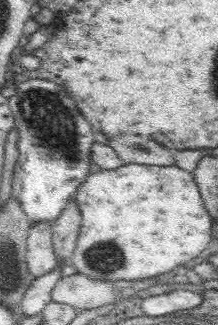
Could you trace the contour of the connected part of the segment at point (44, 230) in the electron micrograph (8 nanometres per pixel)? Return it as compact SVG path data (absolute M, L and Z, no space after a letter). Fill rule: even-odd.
M49 222L34 224L28 230L24 263L32 277L44 275L60 265L60 261L54 258L50 248Z

